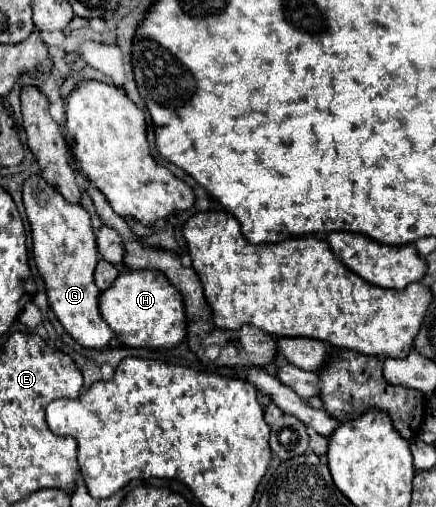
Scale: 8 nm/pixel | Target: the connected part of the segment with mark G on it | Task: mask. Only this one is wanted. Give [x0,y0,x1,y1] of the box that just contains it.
[22,175,114,347]

